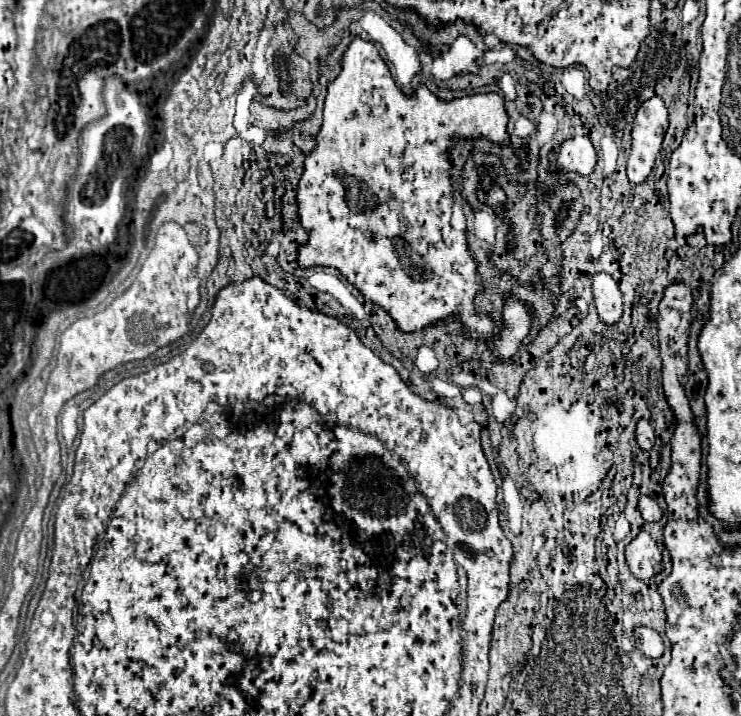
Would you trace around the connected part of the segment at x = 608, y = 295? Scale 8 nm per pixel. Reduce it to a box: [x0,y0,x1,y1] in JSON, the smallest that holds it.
[593,273,623,325]

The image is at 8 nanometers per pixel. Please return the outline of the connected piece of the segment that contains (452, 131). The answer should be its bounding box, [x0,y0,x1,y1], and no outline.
[297,37,533,359]

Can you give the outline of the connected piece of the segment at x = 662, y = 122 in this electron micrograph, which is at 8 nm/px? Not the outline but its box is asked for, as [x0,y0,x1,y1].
[627,95,667,183]

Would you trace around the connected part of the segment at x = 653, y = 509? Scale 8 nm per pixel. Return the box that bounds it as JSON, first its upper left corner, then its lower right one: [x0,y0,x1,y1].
[637,495,661,521]

